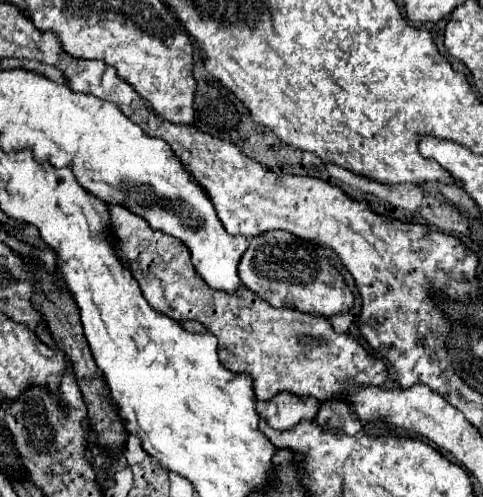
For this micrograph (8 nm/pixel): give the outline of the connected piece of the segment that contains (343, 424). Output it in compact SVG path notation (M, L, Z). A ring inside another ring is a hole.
M346 400L324 402L316 416L316 424L328 432L342 432L342 434L346 432L348 436L354 436L356 432L362 430L360 420L356 420L356 416L352 416Z

